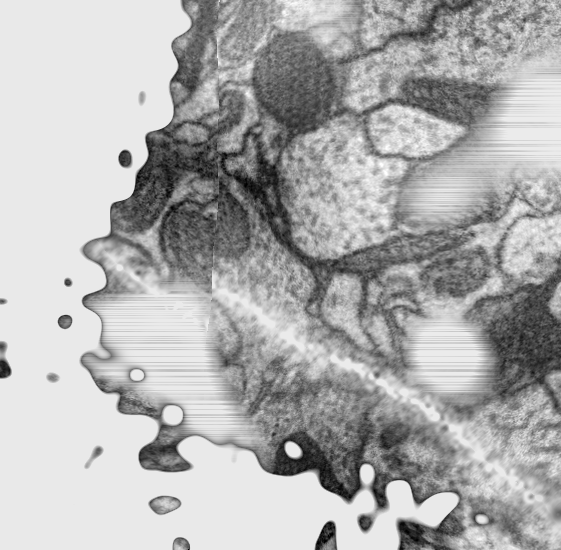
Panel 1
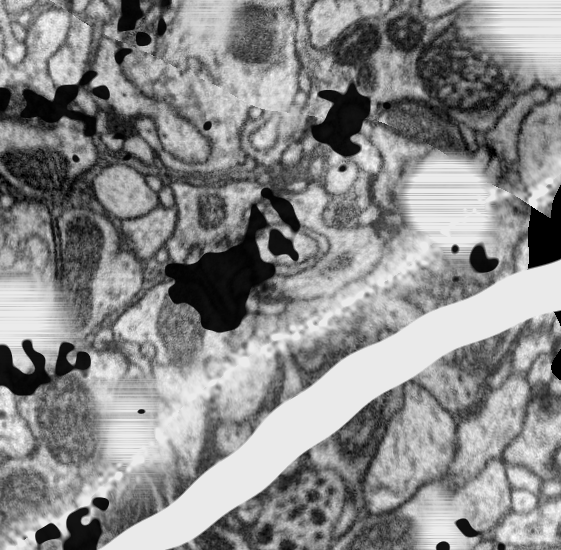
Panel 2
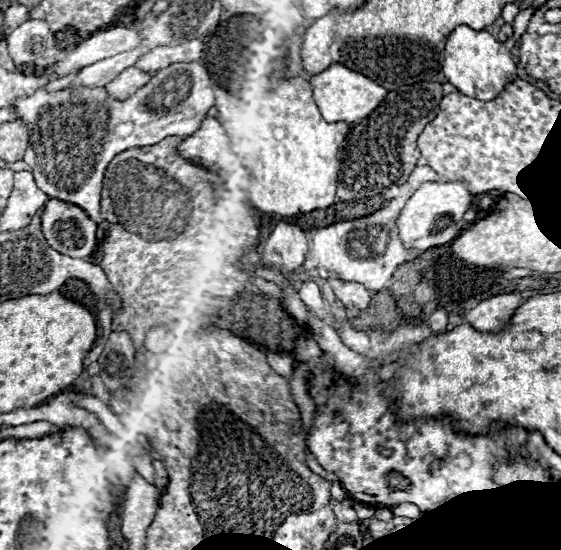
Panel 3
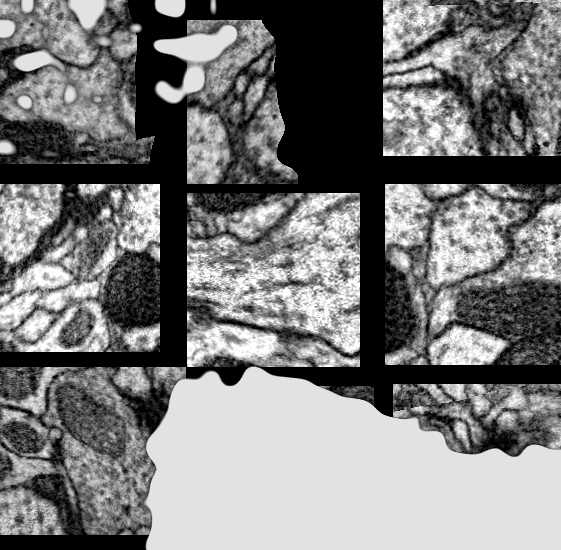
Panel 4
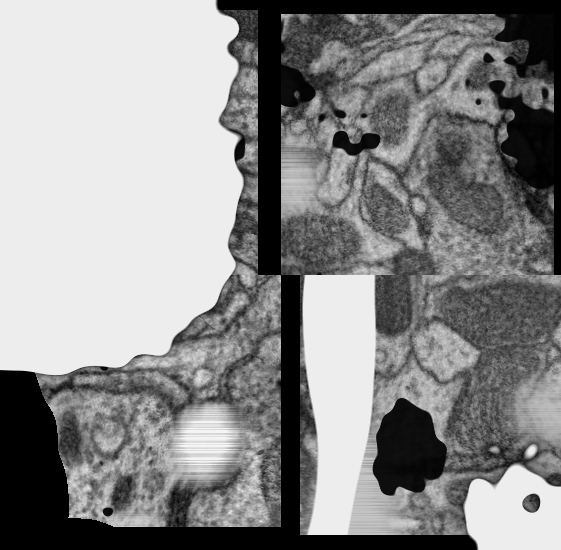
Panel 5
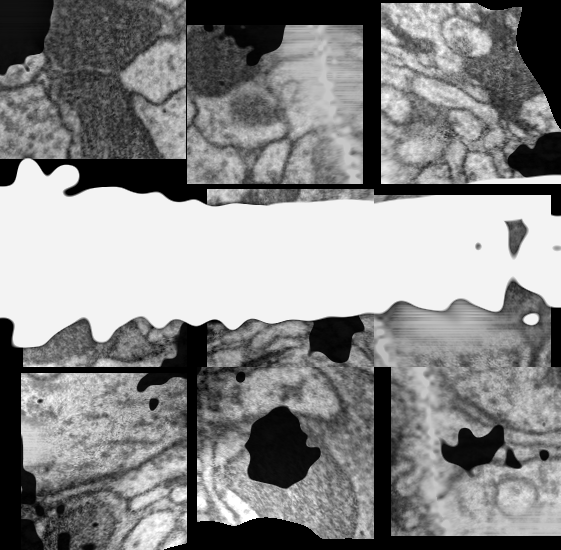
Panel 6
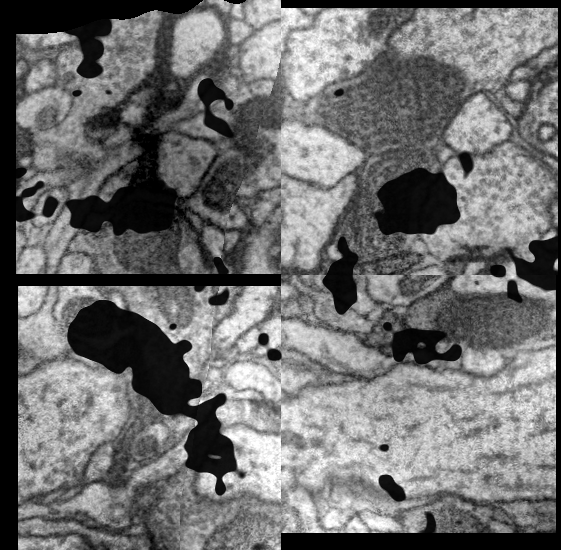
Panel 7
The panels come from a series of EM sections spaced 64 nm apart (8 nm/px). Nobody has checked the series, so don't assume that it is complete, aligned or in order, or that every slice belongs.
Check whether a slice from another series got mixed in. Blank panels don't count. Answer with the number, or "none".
2

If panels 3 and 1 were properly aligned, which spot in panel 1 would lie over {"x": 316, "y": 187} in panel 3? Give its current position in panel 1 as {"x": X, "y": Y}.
{"x": 367, "y": 225}

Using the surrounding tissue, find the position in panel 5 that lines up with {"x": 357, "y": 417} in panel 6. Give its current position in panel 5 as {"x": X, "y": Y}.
{"x": 265, "y": 391}

